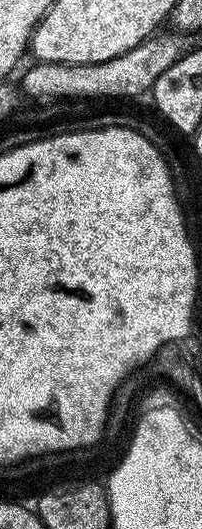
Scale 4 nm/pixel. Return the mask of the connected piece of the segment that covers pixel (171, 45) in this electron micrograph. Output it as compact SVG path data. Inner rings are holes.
M167 31L164 37L152 35L141 42L137 47L125 51L125 55L117 55L117 59L105 59L105 63L85 63L84 65L62 65L61 63L31 63L27 70L24 68L23 85L21 89L24 94L35 99L111 99L107 97L139 97L142 93L150 94L154 90L157 79L177 63L177 59L185 52L184 38L174 32Z

